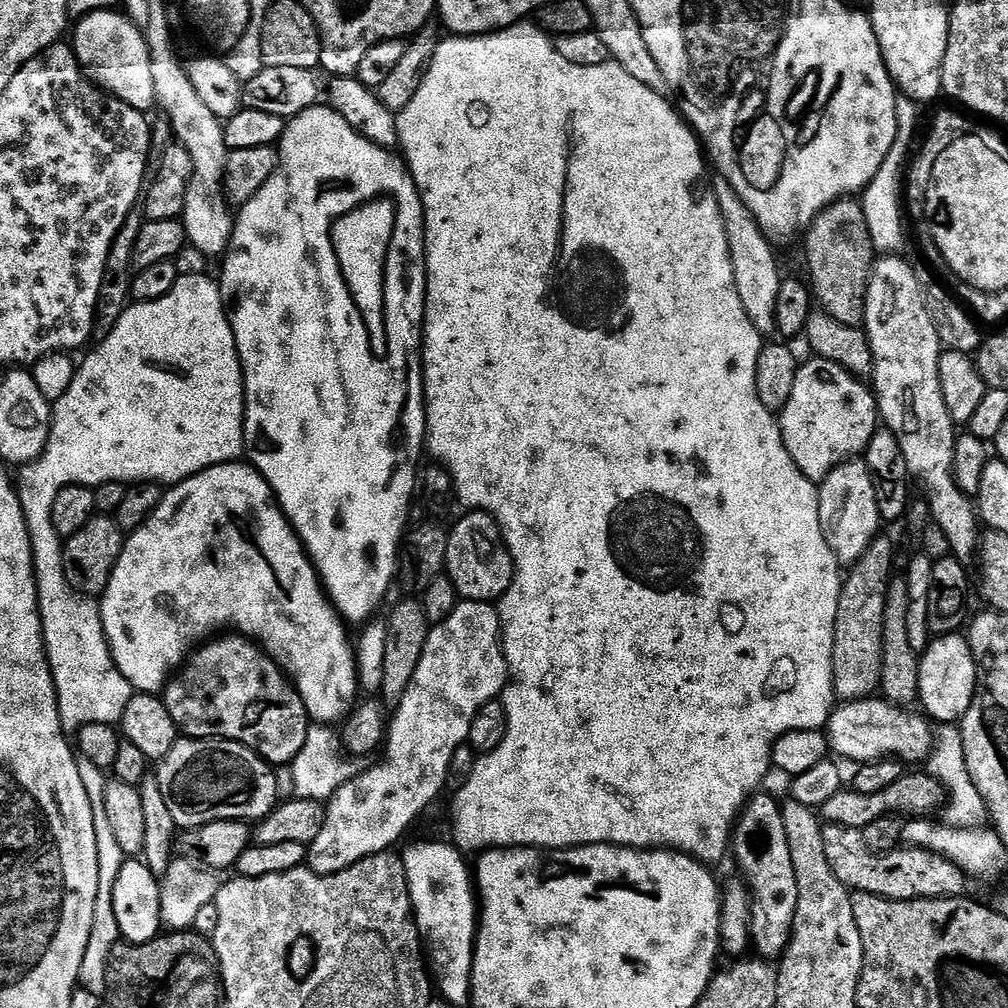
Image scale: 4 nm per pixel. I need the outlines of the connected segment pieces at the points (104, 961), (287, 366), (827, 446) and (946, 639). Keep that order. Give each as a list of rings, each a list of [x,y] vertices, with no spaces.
[[[91,766],[85,767],[82,772],[86,794],[90,797],[90,806],[94,814],[94,834],[96,835],[96,845],[98,846],[98,898],[94,906],[94,926],[90,934],[90,942],[86,946],[84,957],[82,958],[82,970],[80,971],[79,987],[84,988],[94,995],[103,997],[108,990],[108,961],[112,959],[112,950],[121,943],[120,927],[114,918],[114,882],[120,873],[120,867],[124,865],[126,855],[111,829],[109,819],[106,818],[106,806],[104,805],[104,792],[106,785],[105,773],[101,769]]]
[[[317,106],[291,117],[278,141],[282,171],[277,170],[268,179],[266,186],[239,209],[234,220],[232,242],[222,260],[224,273],[218,276],[220,293],[232,322],[234,342],[238,346],[240,365],[244,371],[244,452],[247,463],[260,473],[260,477],[272,489],[275,503],[288,517],[293,533],[303,544],[331,607],[349,625],[370,619],[392,588],[396,564],[398,568],[398,557],[402,552],[402,541],[409,527],[408,507],[412,504],[416,488],[418,492],[420,455],[425,455],[428,431],[424,376],[412,376],[408,381],[399,381],[395,376],[388,376],[388,372],[380,372],[380,368],[376,368],[376,364],[368,360],[368,344],[364,344],[364,328],[360,328],[360,316],[356,316],[356,308],[352,308],[352,300],[348,300],[348,292],[344,292],[346,282],[340,282],[340,272],[336,272],[336,264],[332,264],[332,248],[328,248],[328,214],[324,212],[324,196],[320,196],[324,180],[342,178],[344,174],[348,174],[348,168],[354,166],[350,162],[358,158],[358,152],[374,152],[376,148],[376,144],[371,144],[364,136],[358,135],[346,122],[346,118],[342,118],[331,106]]]
[[[808,358],[803,361],[798,370],[798,378],[794,378],[794,390],[790,393],[790,402],[786,402],[786,406],[780,413],[778,413],[778,423],[780,426],[780,433],[784,439],[784,445],[786,450],[790,454],[790,458],[794,458],[796,463],[796,468],[802,470],[802,474],[808,480],[815,480],[817,482],[822,482],[832,471],[836,469],[839,464],[847,464],[849,460],[859,457],[861,454],[867,453],[868,443],[873,434],[878,431],[878,405],[876,402],[876,397],[874,395],[873,389],[868,388],[863,379],[857,378],[848,372],[842,366],[838,366],[834,362],[829,360],[821,360],[819,358]]]
[[[953,634],[950,636],[937,636],[929,643],[928,649],[920,656],[920,698],[919,703],[924,704],[923,711],[933,721],[941,720],[941,725],[952,726],[963,721],[964,715],[970,710],[973,700],[978,691],[978,669],[976,660],[967,639],[963,635]]]

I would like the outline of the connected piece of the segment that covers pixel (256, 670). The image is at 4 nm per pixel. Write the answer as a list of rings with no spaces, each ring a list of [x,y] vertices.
[[[239,634],[228,635],[232,636],[225,640],[213,639],[199,650],[193,651],[182,670],[169,679],[162,693],[166,710],[170,710],[170,718],[174,718],[177,729],[185,737],[233,740],[253,748],[263,760],[273,766],[291,765],[306,742],[310,727],[308,708],[296,691],[293,681],[259,644]]]

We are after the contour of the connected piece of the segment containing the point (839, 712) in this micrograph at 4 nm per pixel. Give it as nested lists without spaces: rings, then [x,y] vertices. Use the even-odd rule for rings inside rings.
[[[865,698],[841,703],[826,725],[829,749],[833,753],[837,752],[837,757],[845,756],[848,760],[856,760],[855,762],[885,758],[899,758],[904,762],[920,760],[933,749],[934,732],[928,729],[929,721],[923,715],[911,716],[908,712],[911,711],[890,704],[883,698]]]

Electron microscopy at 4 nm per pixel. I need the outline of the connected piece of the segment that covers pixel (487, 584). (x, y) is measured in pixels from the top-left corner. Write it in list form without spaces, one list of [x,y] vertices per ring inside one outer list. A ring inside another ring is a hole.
[[[469,511],[448,532],[446,546],[446,574],[454,582],[457,597],[464,600],[499,601],[510,590],[514,579],[512,555],[504,545],[504,533],[500,531],[489,512]]]

